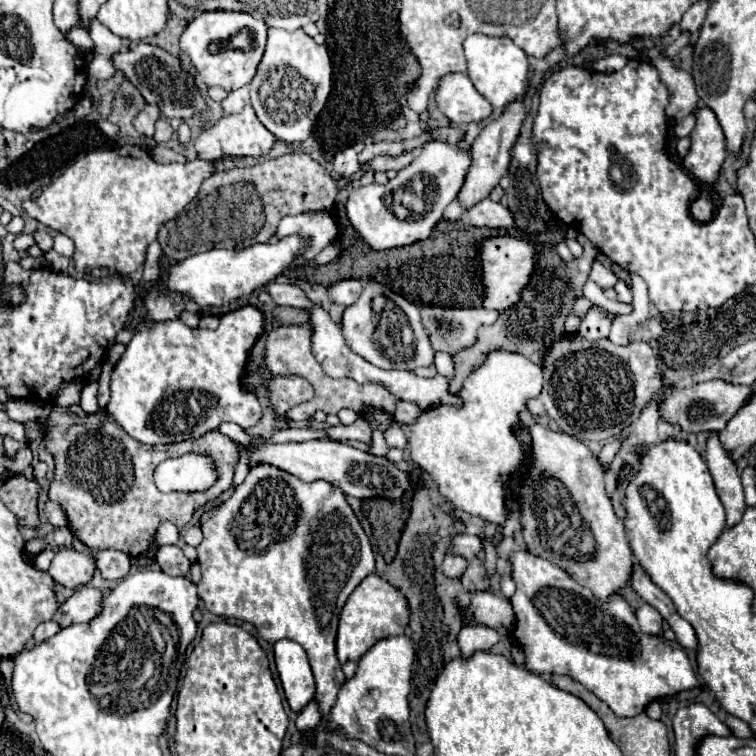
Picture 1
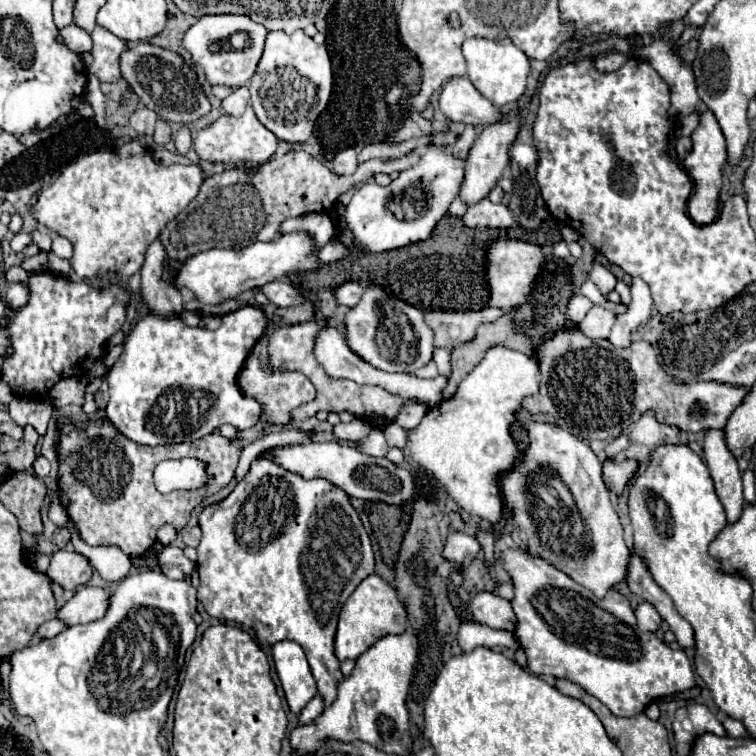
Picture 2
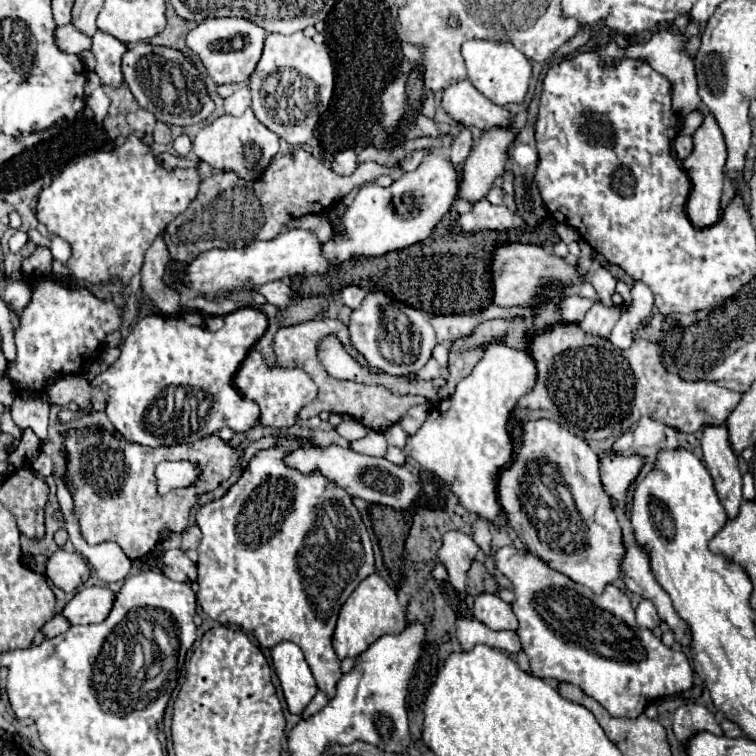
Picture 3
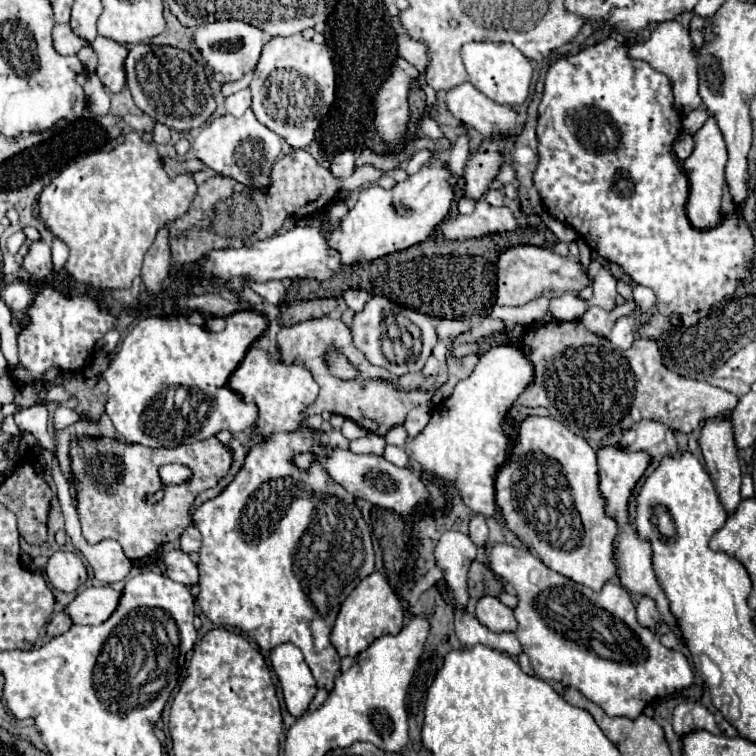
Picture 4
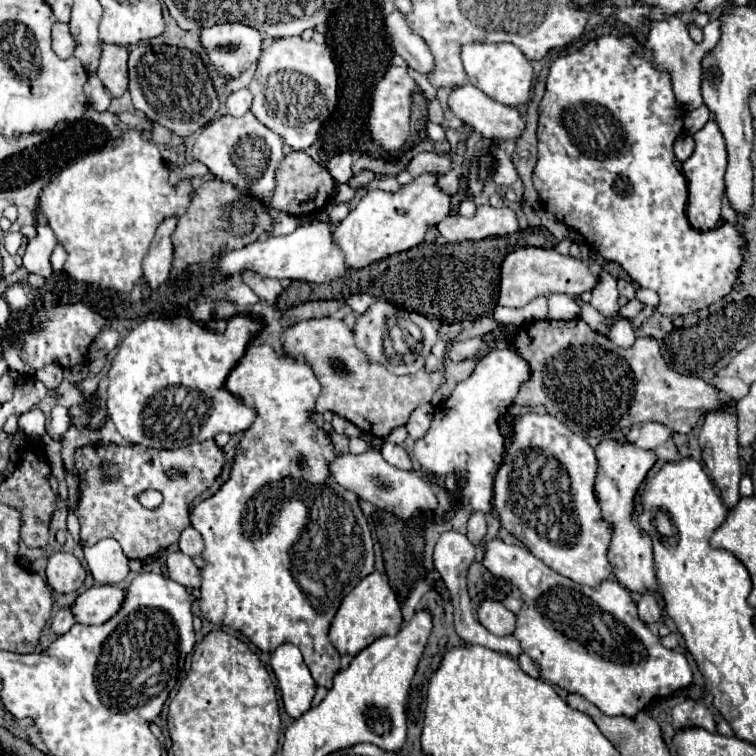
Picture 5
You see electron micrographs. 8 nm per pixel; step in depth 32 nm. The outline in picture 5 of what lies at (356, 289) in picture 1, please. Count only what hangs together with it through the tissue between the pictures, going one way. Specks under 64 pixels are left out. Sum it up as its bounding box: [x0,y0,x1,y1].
[346,294,372,314]

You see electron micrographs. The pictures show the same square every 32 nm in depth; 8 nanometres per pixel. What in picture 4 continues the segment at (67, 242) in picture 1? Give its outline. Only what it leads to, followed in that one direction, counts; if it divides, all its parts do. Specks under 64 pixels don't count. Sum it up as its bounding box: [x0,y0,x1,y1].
[52,238,68,270]

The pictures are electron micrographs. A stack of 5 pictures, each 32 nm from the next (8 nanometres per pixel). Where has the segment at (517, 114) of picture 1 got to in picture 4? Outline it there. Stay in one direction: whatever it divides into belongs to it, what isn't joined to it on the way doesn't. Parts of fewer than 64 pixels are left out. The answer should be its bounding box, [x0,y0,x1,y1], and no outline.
[464,136,506,200]

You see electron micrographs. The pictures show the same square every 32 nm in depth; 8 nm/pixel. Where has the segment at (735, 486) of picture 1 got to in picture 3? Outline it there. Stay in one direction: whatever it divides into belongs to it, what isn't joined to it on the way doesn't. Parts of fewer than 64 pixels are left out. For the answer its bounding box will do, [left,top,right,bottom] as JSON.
[700,424,742,518]

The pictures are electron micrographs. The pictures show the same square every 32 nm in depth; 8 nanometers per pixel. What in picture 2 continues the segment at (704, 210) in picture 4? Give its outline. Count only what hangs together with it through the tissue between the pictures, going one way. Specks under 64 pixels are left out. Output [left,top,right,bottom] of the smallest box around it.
[684,110,726,226]

